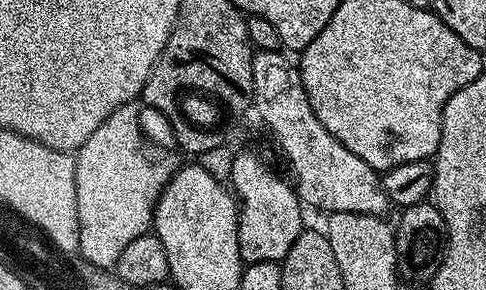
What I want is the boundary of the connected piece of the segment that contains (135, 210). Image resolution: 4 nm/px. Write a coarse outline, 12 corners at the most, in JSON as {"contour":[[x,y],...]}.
{"contour":[[117,108],[74,155],[78,253],[112,269],[181,165],[168,115]]}

